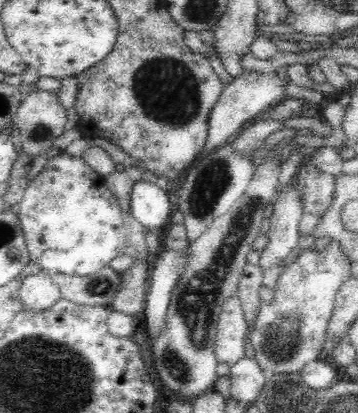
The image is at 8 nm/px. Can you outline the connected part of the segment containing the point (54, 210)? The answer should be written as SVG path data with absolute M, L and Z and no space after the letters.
M66 151L48 158L42 171L25 188L18 208L18 218L31 260L36 261L46 272L54 270L67 275L88 276L109 266L110 260L123 253L127 243L124 230L127 213L104 184L104 177L89 167L82 157L70 155Z

